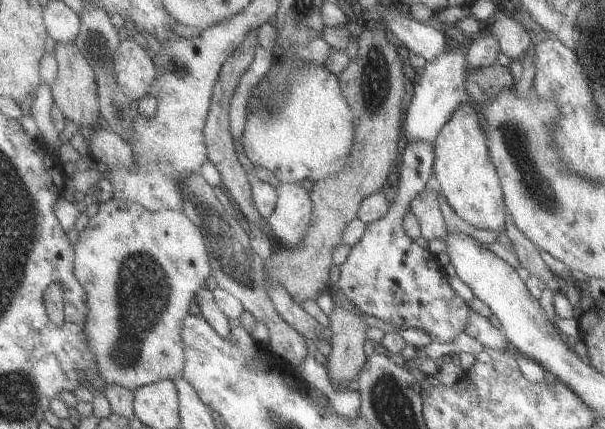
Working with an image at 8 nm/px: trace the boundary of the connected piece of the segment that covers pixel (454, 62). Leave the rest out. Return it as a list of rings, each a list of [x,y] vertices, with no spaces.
[[[450,42],[449,49],[437,55],[433,61],[425,64],[419,71],[419,83],[414,86],[414,93],[402,121],[403,141],[427,141],[434,143],[441,128],[449,121],[449,118],[461,103],[475,105],[467,95],[466,83],[466,55],[461,51],[459,45]]]

